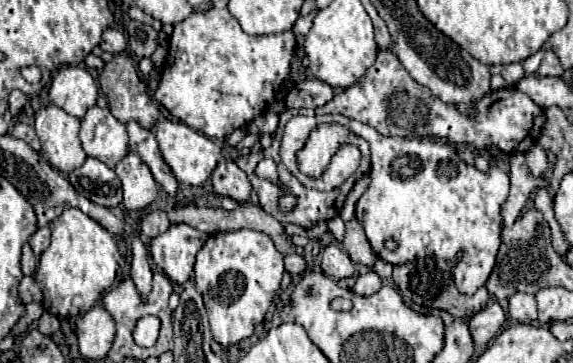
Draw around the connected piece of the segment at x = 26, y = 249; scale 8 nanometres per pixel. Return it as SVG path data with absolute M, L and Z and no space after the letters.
M25 243L23 245L23 259L21 259L21 267L23 267L23 275L33 275L35 273L35 255L31 253L31 247Z

